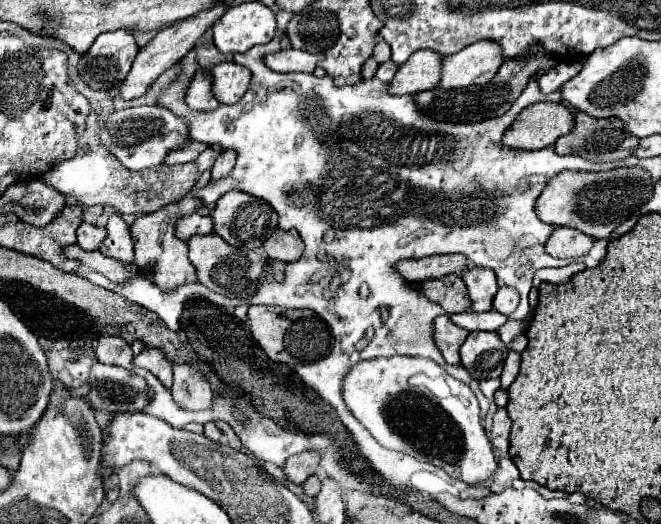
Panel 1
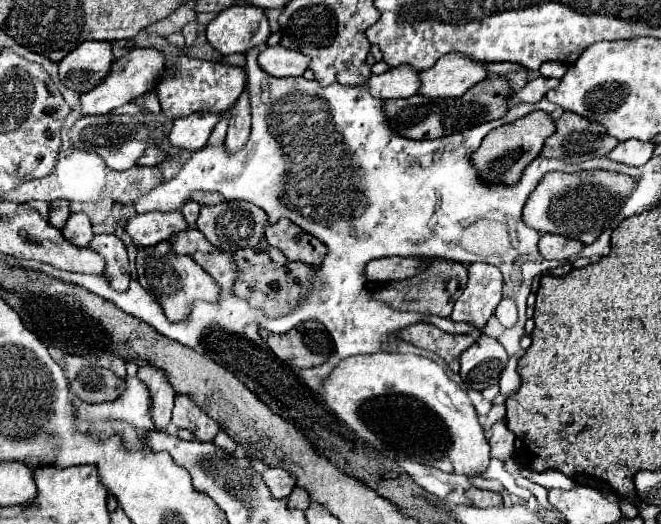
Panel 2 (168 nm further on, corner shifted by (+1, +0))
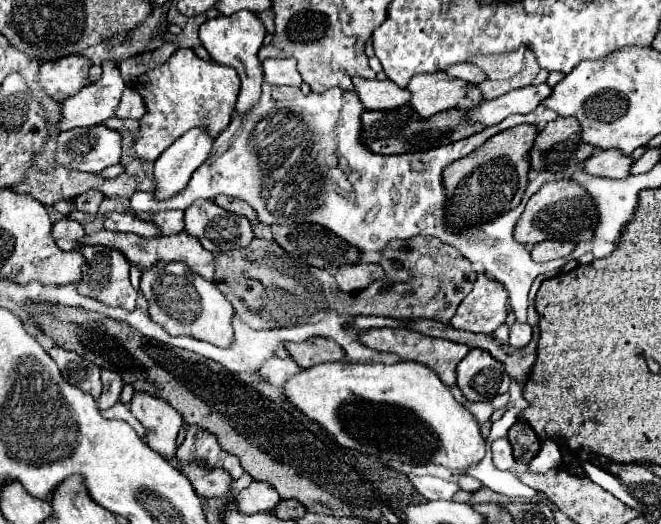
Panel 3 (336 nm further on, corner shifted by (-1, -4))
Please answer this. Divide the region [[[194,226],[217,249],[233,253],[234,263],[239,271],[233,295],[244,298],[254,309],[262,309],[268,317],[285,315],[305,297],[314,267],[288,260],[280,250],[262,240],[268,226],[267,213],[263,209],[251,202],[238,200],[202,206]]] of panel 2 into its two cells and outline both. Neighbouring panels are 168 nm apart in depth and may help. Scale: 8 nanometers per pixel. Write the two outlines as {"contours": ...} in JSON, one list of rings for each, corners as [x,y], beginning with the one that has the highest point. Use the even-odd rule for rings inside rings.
{"contours":[[[[228,200],[214,206],[202,206],[194,224],[217,249],[234,253],[236,250],[254,248],[262,240],[268,226],[267,213],[251,202]]],[[[265,240],[259,241],[254,248],[234,251],[233,257],[239,271],[233,295],[244,298],[254,309],[262,309],[268,317],[288,314],[305,297],[309,277],[314,272],[314,267],[288,260]]]]}

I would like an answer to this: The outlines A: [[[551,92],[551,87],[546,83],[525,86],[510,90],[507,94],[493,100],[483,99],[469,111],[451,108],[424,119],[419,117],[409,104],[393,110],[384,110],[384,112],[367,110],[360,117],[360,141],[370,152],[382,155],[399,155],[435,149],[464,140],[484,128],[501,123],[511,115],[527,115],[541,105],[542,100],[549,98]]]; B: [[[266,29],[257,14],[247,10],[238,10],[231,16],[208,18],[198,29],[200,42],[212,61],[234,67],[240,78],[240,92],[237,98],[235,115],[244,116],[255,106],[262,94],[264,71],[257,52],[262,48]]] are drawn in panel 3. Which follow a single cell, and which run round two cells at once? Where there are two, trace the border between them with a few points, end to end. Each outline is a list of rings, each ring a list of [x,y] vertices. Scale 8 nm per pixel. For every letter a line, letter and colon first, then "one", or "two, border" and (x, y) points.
A: two, border (467, 111), (465, 118), (468, 121), (476, 122), (484, 127)
B: one

